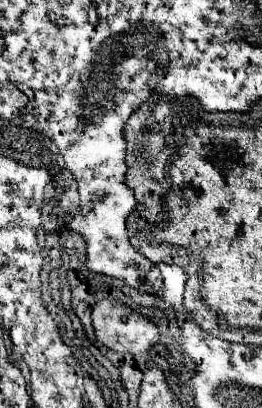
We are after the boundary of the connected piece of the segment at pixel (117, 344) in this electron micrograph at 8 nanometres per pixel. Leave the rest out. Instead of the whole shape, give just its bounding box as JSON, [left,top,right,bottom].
[91,298,157,352]

